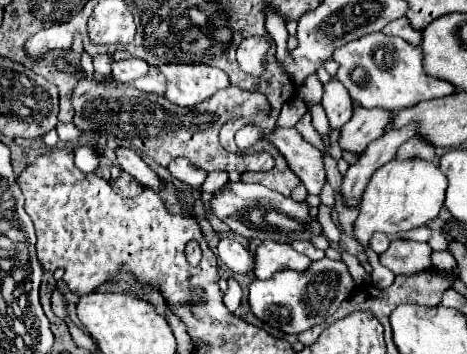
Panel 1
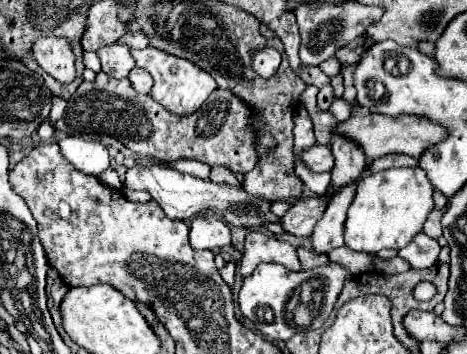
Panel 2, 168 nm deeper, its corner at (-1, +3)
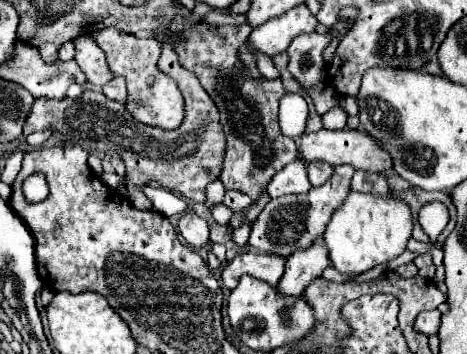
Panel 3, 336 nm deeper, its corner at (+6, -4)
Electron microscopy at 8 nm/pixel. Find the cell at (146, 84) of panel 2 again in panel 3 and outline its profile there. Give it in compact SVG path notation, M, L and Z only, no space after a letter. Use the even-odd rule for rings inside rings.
M114 77L110 79L106 85L104 85L104 95L112 101L120 101L124 103L126 101L126 81L124 77Z

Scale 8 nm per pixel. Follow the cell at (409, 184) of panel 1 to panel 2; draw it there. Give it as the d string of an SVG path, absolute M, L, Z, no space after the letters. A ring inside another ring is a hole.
M419 166L417 168L389 168L385 172L363 176L357 184L355 200L347 212L347 222L345 222L347 248L355 252L379 252L381 248L397 248L397 250L403 248L417 232L423 230L427 216L433 212L435 208L433 192L435 188L431 186L431 182L427 180L427 174Z

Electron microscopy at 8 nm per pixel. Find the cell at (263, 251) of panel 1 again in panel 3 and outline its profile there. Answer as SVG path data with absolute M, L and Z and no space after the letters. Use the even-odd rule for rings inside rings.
M240 253L222 271L222 283L228 289L234 289L240 275L252 275L268 285L276 285L284 273L284 259L276 259L274 255L264 255L264 253Z

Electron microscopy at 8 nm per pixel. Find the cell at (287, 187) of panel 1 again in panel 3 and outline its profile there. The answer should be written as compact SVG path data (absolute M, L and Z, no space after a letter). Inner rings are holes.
M196 23L184 33L176 35L176 39L180 39L180 43L176 43L176 53L180 55L180 65L196 73L202 87L218 107L220 125L226 135L220 181L226 189L238 189L252 199L258 199L260 191L270 183L270 179L296 159L296 143L284 137L278 127L278 101L286 93L282 81L264 79L260 87L254 87L256 83L252 83L244 67L236 63L236 47L240 47L248 35L248 25L210 27L206 23Z

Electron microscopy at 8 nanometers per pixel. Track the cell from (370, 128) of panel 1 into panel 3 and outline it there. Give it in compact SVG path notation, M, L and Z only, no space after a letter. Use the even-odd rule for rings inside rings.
M334 167L334 175L324 187L312 187L306 195L284 195L280 199L272 199L258 219L252 225L250 231L250 247L278 255L278 257L288 257L298 249L308 249L312 243L324 235L324 229L332 217L332 213L344 203L344 199L350 193L350 179L354 175L353 167Z

